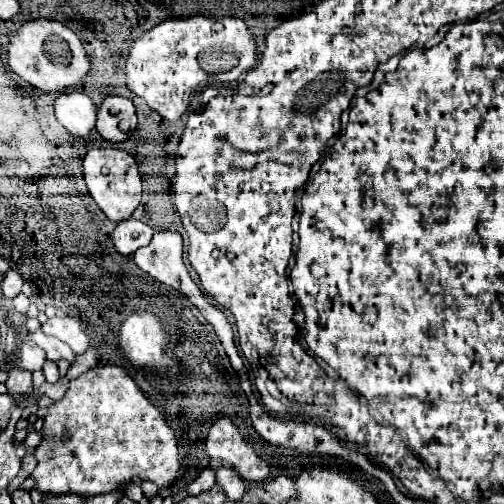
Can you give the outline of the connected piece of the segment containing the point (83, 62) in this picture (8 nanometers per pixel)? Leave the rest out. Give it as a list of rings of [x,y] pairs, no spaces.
[[[36,19],[24,23],[10,37],[8,65],[26,83],[44,93],[66,93],[86,79],[90,71],[90,57],[84,45],[80,43],[78,35],[66,25],[50,19]]]

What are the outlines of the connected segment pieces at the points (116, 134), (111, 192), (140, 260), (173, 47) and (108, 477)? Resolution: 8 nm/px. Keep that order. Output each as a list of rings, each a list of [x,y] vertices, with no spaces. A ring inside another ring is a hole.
[[[106,97],[98,109],[96,129],[98,133],[116,143],[126,141],[136,129],[136,109],[130,99],[124,97]]]
[[[110,147],[90,149],[84,157],[84,179],[88,185],[88,193],[94,197],[94,201],[104,211],[104,215],[114,223],[132,217],[134,209],[140,205],[142,181],[140,181],[138,165],[134,157],[126,151],[110,149]]]
[[[156,231],[150,245],[140,247],[140,251],[134,253],[134,261],[155,280],[168,281],[168,253],[184,265],[182,235],[174,231]]]
[[[196,15],[188,19],[170,19],[152,27],[132,43],[126,61],[126,85],[138,97],[142,97],[150,105],[150,109],[158,111],[162,119],[176,121],[186,113],[188,97],[196,91],[196,87],[202,87],[202,73],[220,77],[222,81],[236,81],[242,73],[254,67],[256,55],[256,37],[240,17],[214,19]]]
[[[100,365],[72,379],[66,395],[60,401],[48,405],[48,413],[42,419],[44,439],[34,449],[38,465],[30,477],[34,479],[34,489],[38,489],[44,497],[60,497],[68,493],[94,497],[128,485],[136,477],[140,481],[152,481],[162,489],[168,487],[178,475],[180,453],[174,431],[166,423],[160,409],[140,391],[134,379],[118,365]]]

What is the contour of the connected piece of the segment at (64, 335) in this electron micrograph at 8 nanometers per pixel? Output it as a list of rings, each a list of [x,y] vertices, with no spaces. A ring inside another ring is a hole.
[[[52,317],[42,325],[42,331],[46,335],[58,337],[60,341],[68,343],[72,351],[78,355],[84,353],[84,349],[90,345],[90,339],[84,333],[82,325],[78,323],[78,319],[72,319],[72,317]]]

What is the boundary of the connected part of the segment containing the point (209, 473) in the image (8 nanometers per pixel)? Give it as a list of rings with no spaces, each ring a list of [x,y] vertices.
[[[208,467],[208,469],[204,469],[204,471],[188,485],[188,493],[190,493],[190,495],[200,495],[200,493],[204,493],[204,491],[210,491],[212,485],[214,485],[214,471]]]

